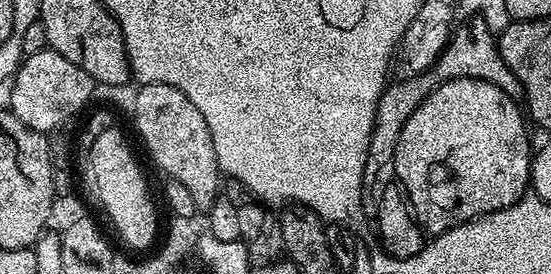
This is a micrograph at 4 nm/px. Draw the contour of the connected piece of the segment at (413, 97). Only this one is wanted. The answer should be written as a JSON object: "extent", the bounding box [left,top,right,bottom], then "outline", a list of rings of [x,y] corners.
{"extent":[363,22,523,193],"outline":[[[467,22],[467,25],[461,28],[452,35],[449,43],[444,46],[443,53],[436,58],[435,65],[430,70],[407,78],[411,80],[399,80],[396,84],[395,81],[388,83],[384,88],[375,111],[375,129],[371,132],[367,161],[363,171],[363,186],[368,193],[380,191],[379,179],[382,178],[386,168],[388,171],[392,167],[399,135],[405,122],[413,114],[413,110],[417,110],[419,103],[427,97],[427,93],[432,88],[445,83],[446,80],[459,80],[463,76],[468,76],[471,80],[484,80],[505,90],[505,94],[512,96],[516,102],[523,100],[521,82],[513,74],[513,70],[509,70],[505,58],[501,58],[496,37],[488,30],[487,25],[482,22]]]}

